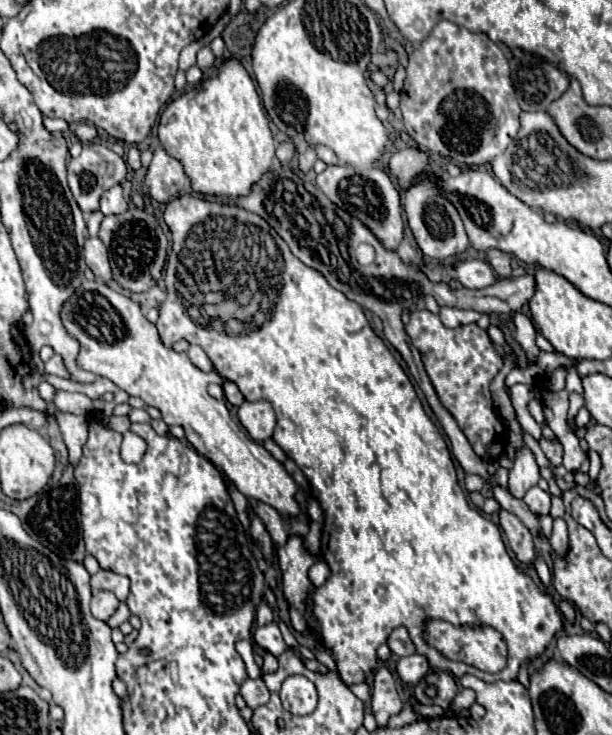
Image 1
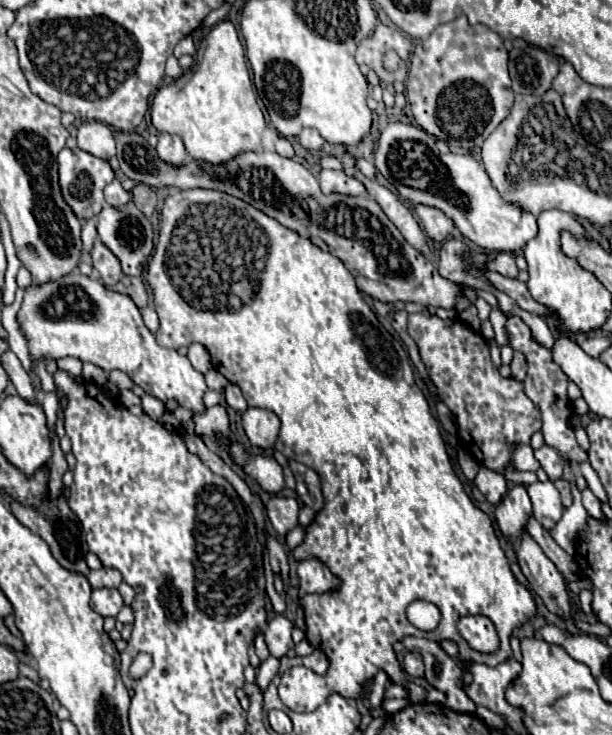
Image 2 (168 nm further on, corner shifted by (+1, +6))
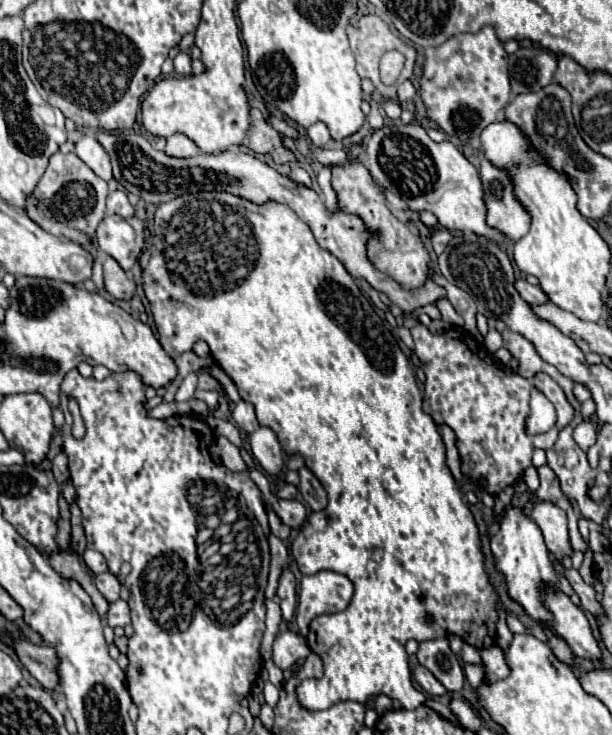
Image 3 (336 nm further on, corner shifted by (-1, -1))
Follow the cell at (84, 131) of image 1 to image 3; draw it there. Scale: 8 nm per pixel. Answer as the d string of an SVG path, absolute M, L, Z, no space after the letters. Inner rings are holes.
M85 135L83 139L79 139L75 145L75 153L101 179L109 181L113 177L109 155L103 151L103 147L99 147L99 141L93 135Z

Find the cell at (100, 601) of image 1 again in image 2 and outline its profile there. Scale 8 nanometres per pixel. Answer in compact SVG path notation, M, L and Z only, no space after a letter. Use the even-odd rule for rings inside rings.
M99 588L93 590L91 608L101 616L117 616L117 612L123 608L123 598L115 588Z

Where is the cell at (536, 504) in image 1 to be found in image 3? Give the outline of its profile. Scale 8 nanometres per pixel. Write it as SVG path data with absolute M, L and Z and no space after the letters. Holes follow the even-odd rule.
M537 503L531 513L531 519L539 525L545 537L545 545L557 563L561 563L563 557L573 555L567 531L567 515L561 507L553 503Z

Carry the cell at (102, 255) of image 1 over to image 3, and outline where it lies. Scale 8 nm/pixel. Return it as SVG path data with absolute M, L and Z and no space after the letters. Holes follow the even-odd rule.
M103 255L103 271L105 271L105 291L111 293L115 299L129 301L135 295L135 283L127 277L127 273L111 259L109 255Z

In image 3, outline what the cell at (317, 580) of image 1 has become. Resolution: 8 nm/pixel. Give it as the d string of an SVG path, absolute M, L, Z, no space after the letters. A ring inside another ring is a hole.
M319 571L305 575L301 581L299 603L297 603L297 625L301 633L307 633L309 623L323 613L343 611L353 597L353 583L339 573Z

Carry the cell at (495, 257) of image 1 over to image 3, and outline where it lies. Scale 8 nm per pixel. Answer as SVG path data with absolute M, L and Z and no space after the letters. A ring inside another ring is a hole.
M517 279L515 287L517 287L517 291L521 293L521 297L523 297L529 305L543 305L543 303L549 303L549 297L543 293L541 287L529 285L529 283L523 281L523 279Z

